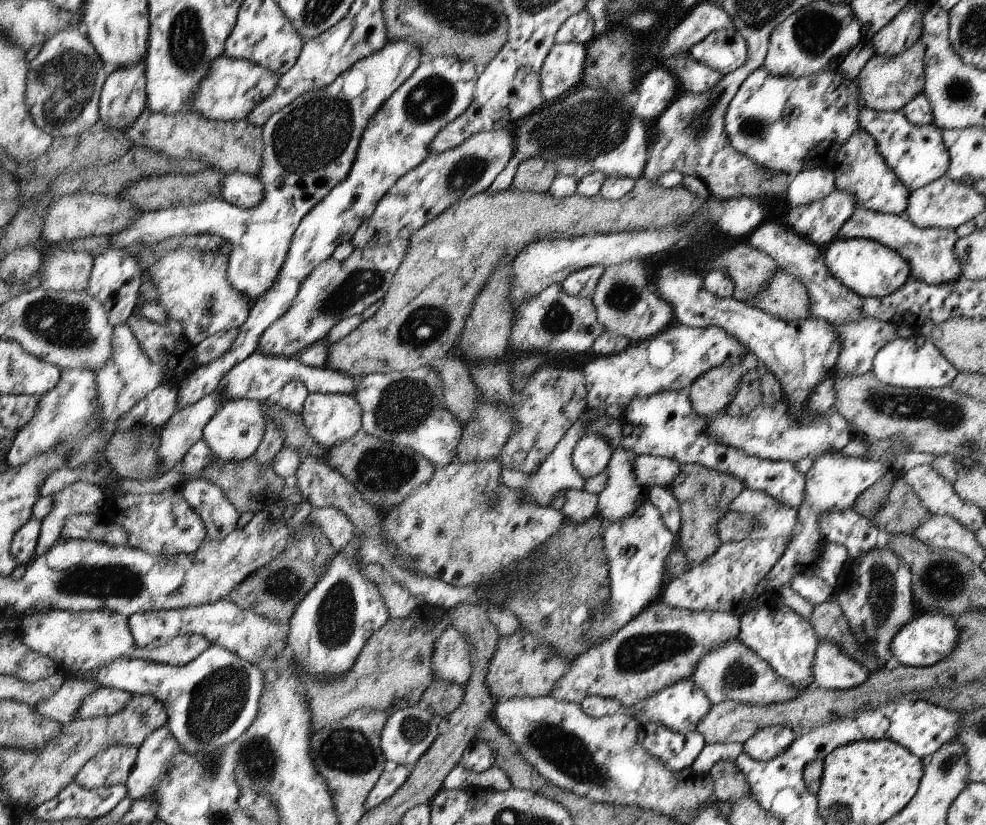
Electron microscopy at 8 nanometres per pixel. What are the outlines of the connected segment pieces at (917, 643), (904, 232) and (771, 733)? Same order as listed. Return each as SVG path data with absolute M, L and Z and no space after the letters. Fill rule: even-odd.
M919 612L892 639L893 662L894 665L902 664L906 667L931 667L954 654L958 645L959 627L956 626L954 617L943 612Z
M858 207L835 234L836 239L872 239L881 242L911 263L911 279L920 279L929 285L955 283L962 276L962 257L956 252L959 240L956 231L940 227L921 229L904 214L879 213Z
M782 725L764 727L750 740L743 743L743 751L753 759L771 761L788 750L798 738L798 732Z

